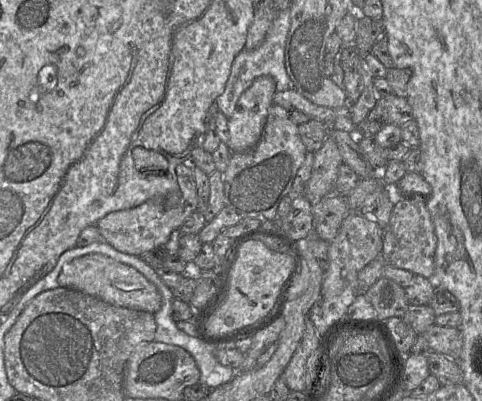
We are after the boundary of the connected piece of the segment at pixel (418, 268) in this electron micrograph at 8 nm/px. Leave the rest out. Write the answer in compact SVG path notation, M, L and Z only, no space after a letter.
M411 198L394 199L389 223L384 228L381 259L384 264L433 280L437 237L426 201L425 199Z

